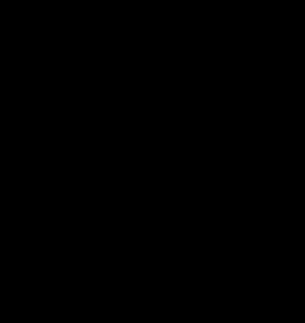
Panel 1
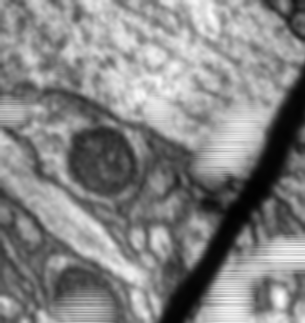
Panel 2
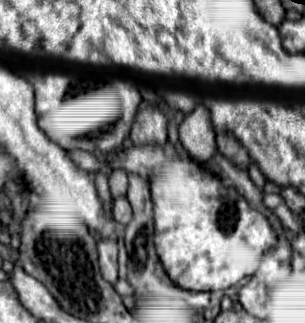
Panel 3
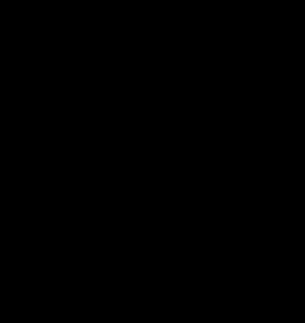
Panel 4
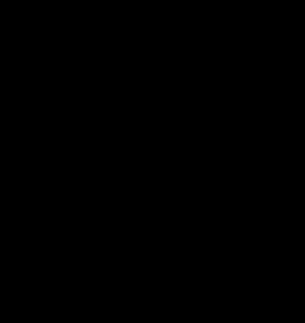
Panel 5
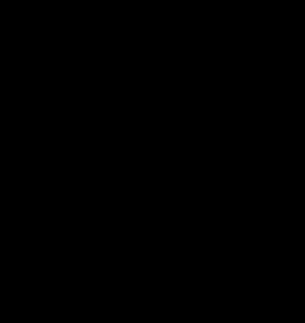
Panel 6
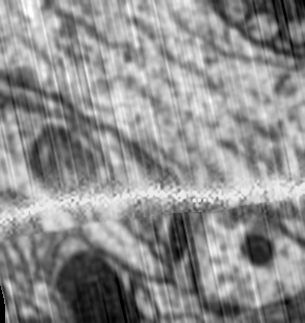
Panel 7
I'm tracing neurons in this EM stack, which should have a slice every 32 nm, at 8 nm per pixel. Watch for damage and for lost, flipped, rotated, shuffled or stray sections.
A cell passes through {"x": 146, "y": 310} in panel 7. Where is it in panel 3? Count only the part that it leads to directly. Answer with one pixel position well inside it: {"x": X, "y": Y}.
{"x": 108, "y": 251}

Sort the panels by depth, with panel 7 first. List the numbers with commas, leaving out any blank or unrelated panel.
7, 2, 3

